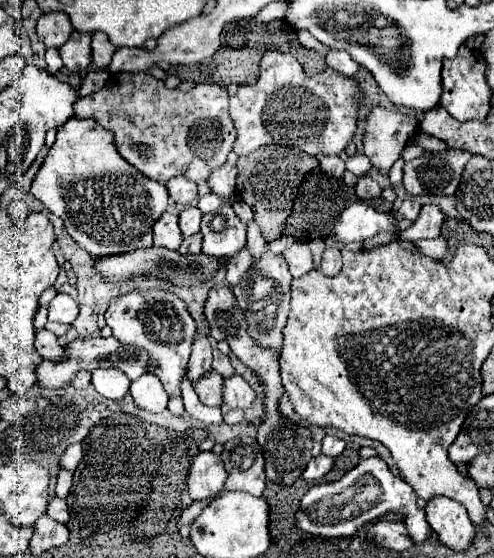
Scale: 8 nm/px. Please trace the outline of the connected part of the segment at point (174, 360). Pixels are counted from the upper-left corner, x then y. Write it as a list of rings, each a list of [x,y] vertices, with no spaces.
[[[152,290],[150,294],[124,294],[112,298],[106,314],[106,324],[112,328],[112,336],[124,344],[136,344],[150,352],[156,366],[150,366],[148,372],[156,374],[170,396],[180,396],[180,380],[186,372],[190,348],[196,332],[196,322],[192,320],[186,304],[172,292]]]

